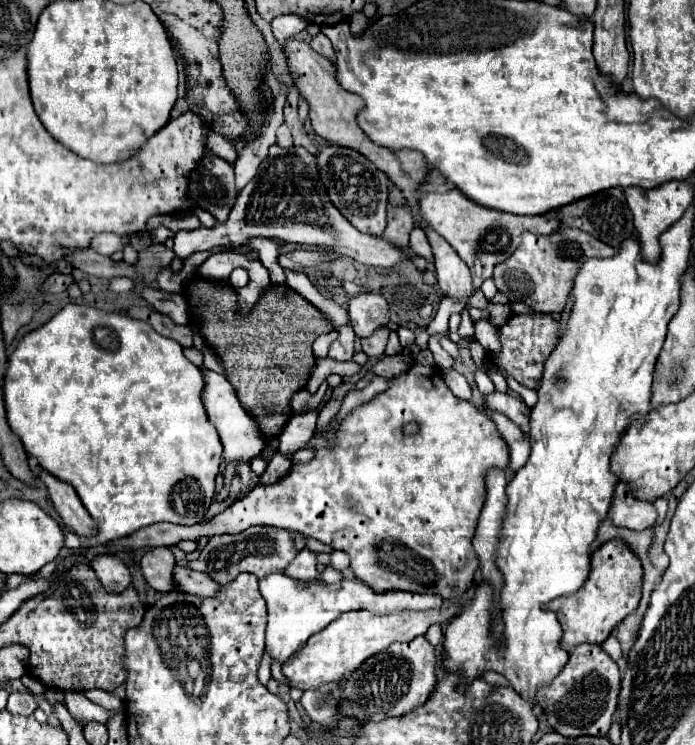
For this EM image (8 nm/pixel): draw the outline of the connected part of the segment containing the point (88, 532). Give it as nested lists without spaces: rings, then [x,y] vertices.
[[[40,470],[40,480],[48,486],[50,500],[54,504],[54,508],[58,510],[60,518],[64,520],[64,524],[68,528],[72,528],[76,534],[84,536],[84,538],[96,536],[94,522],[92,522],[90,514],[86,512],[84,504],[80,502],[78,494],[74,492],[74,488],[70,484],[66,484],[66,482],[58,480],[56,476],[48,474],[46,470]]]

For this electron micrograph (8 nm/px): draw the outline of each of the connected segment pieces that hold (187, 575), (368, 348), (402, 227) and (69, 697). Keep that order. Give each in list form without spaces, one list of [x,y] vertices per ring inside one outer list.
[[[174,566],[174,584],[182,592],[196,596],[216,596],[218,584],[204,572],[194,572],[186,566]]]
[[[382,326],[380,330],[374,330],[368,338],[362,338],[362,348],[364,348],[364,352],[366,352],[368,358],[378,360],[378,358],[384,356],[388,334],[390,334],[390,328]]]
[[[388,206],[388,226],[384,230],[384,238],[398,248],[408,248],[408,238],[414,228],[414,218],[410,208],[392,208]]]
[[[66,690],[64,692],[64,698],[66,698],[68,712],[74,716],[74,720],[80,726],[86,726],[90,722],[106,722],[110,718],[110,712],[108,710],[104,710],[102,706],[90,702],[82,692]]]

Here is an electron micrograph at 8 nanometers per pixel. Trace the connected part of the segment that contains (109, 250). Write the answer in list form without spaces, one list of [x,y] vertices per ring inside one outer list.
[[[96,234],[96,236],[92,238],[90,248],[92,248],[94,252],[98,252],[98,254],[110,256],[110,254],[114,254],[116,250],[122,250],[122,246],[124,246],[126,242],[130,242],[128,236],[122,238],[122,236],[116,236],[116,234]]]

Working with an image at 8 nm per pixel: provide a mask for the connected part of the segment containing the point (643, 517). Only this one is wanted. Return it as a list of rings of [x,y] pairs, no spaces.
[[[620,482],[616,484],[616,492],[608,510],[608,518],[612,524],[630,528],[630,530],[646,530],[648,526],[654,526],[656,510],[652,504],[636,500],[628,494],[628,488]]]

